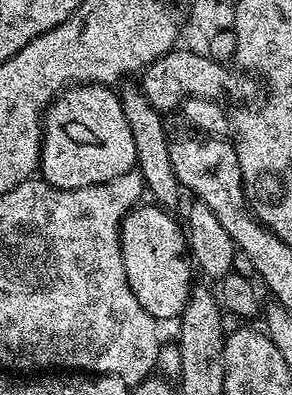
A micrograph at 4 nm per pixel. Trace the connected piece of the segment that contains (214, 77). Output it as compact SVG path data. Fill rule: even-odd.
M174 47L169 53L163 53L157 61L152 62L147 69L143 70L142 88L149 103L164 115L168 115L171 109L179 110L188 97L208 97L212 101L220 101L225 99L224 97L229 97L232 101L240 101L236 103L255 102L257 100L256 85L258 89L257 78L243 71L227 73L224 69L227 68L221 62L213 61L209 56L195 54L194 51L186 50L183 47Z

